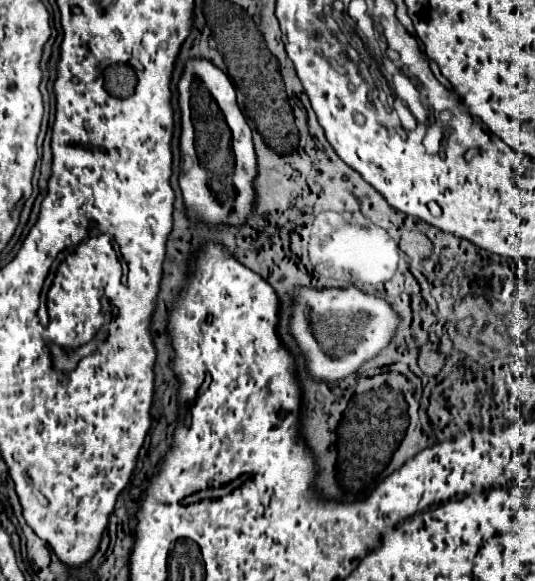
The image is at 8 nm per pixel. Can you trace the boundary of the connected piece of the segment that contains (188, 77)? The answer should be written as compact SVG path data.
M190 58L184 64L178 80L178 104L182 112L182 134L180 134L180 190L190 218L200 218L214 226L218 224L242 224L252 212L254 190L252 180L256 176L256 156L252 146L252 130L238 108L236 92L230 78L204 58Z

